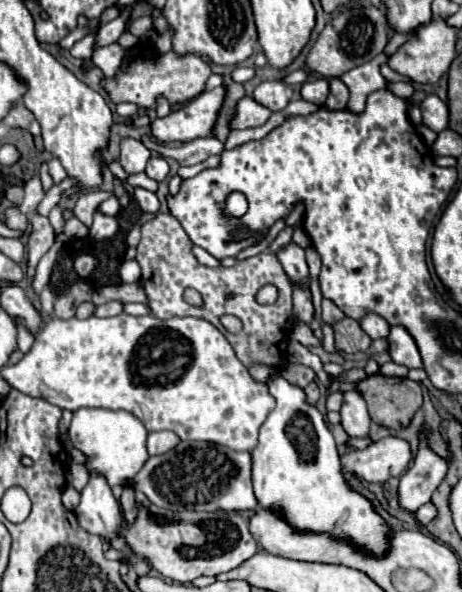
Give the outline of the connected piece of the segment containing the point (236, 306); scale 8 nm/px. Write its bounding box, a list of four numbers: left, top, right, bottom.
[137,214,293,368]

